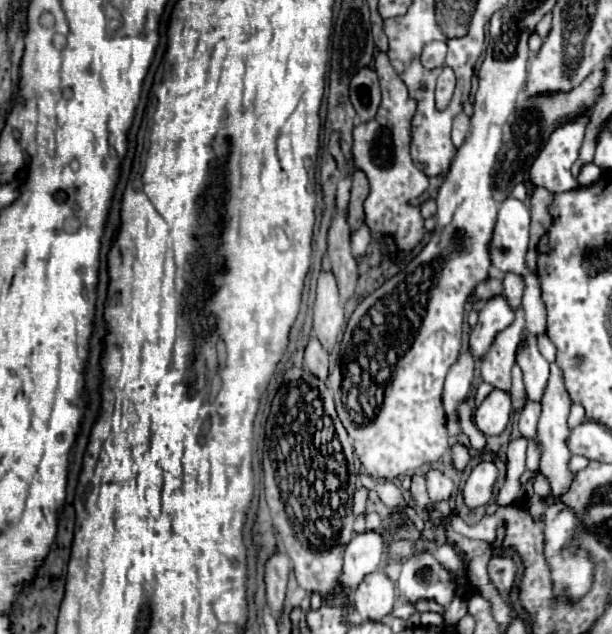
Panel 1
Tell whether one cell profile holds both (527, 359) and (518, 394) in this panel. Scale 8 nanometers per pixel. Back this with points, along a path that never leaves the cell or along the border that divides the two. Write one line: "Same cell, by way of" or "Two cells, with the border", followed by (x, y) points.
Two cells, with the border (515, 364), (518, 364), (518, 367), (522, 370), (527, 400)

